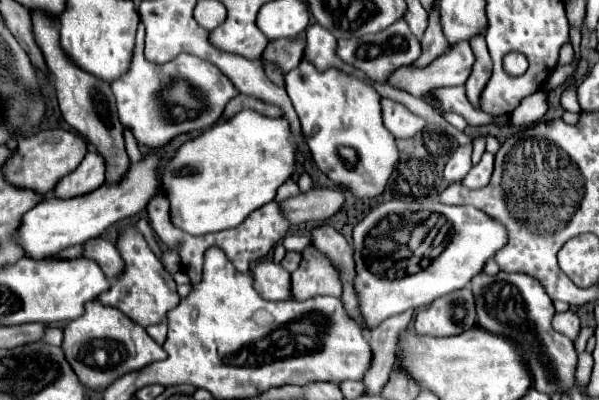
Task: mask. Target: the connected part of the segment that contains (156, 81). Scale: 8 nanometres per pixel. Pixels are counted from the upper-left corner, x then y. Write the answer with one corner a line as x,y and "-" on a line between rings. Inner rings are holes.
143,25
137,31
131,67
123,77
111,83
111,89
117,99
121,125
131,129
139,143
149,149
159,149
181,133
213,127
223,115
225,105
239,95
233,83
215,65
203,59
183,53
163,65
149,63
143,57

